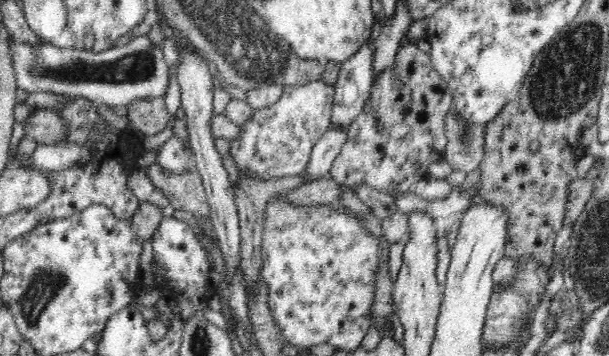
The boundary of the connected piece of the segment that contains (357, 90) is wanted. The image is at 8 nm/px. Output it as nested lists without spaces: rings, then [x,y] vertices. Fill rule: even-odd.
[[[365,40],[359,50],[339,65],[334,85],[331,126],[345,128],[363,111],[371,91],[373,73],[372,42]]]

